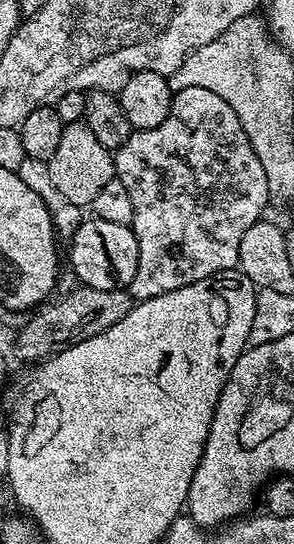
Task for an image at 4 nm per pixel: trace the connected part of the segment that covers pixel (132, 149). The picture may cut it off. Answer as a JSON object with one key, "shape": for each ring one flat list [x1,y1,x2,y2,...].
{"shape":[[185,87,181,92,174,94,171,99,171,114,152,129,136,129,125,139,125,143,119,149,114,150,115,175,118,181,124,185,125,191,129,191,129,200,133,202,133,219,131,230,137,239,137,275,133,275,129,286,129,292,136,302,148,301,157,295,165,295,169,291,177,291,177,287,189,287,189,283,197,283,201,279,216,277,219,273,234,270,239,263,241,251,241,239,253,223,257,223,264,216,263,208,269,205,267,192,267,176,265,167,261,167,261,159,257,159,257,153,249,143,249,135,245,135,245,127,241,127,241,119,237,119,237,111,221,99,221,95,213,95,213,91,205,91,205,87]]}

